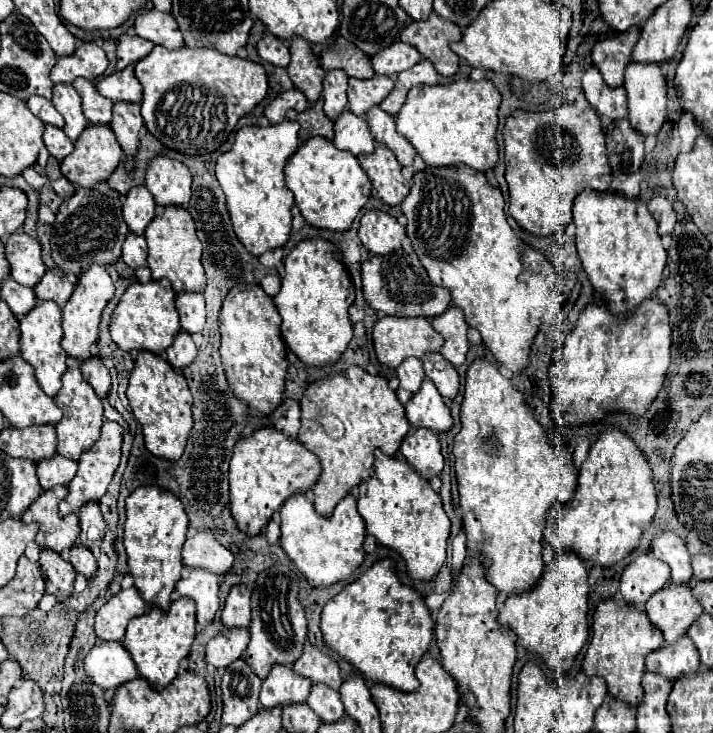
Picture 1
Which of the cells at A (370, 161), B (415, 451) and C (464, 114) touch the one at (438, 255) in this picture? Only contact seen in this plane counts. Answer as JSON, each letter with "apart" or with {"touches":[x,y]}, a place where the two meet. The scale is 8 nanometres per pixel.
{"A":{"touches":[408,192]},"B":"apart","C":{"touches":[456,164]}}

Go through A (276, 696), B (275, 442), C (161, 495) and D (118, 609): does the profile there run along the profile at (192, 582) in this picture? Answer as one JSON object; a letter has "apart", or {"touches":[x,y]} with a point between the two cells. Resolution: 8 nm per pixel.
{"A":"apart","B":"apart","C":{"touches":[180,578]},"D":"apart"}

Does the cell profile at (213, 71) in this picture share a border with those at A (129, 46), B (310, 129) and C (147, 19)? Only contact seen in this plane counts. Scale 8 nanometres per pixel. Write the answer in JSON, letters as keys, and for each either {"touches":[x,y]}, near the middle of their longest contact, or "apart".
{"A":{"touches":[145,55]},"B":"apart","C":{"touches":[168,47]}}

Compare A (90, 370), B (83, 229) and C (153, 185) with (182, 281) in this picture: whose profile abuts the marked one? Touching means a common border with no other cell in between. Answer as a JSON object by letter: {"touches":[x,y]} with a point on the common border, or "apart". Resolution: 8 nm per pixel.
{"A":"apart","B":"apart","C":{"touches":[172,205]}}

